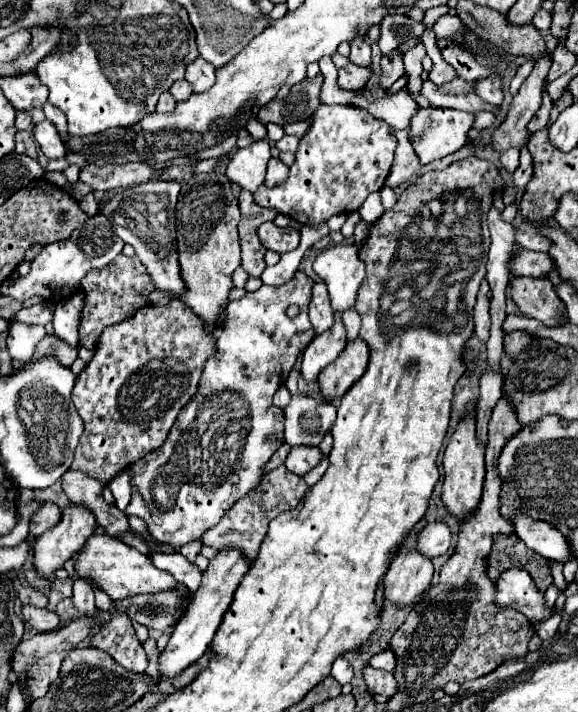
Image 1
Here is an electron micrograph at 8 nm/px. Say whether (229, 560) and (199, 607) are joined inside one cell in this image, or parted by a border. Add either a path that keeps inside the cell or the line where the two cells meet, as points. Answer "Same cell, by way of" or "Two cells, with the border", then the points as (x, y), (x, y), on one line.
Same cell, by way of (214, 584)

